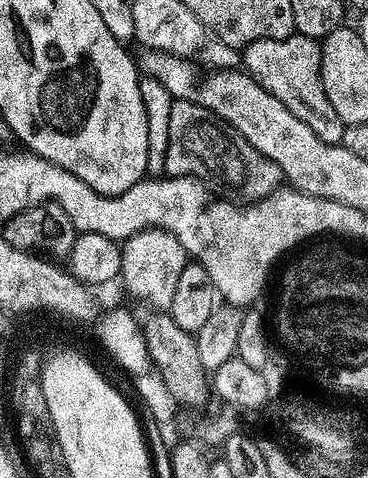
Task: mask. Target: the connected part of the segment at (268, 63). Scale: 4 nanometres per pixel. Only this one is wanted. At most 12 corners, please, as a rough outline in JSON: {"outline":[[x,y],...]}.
{"outline":[[319,39],[256,40],[247,74],[320,140],[344,129],[320,76]]}

